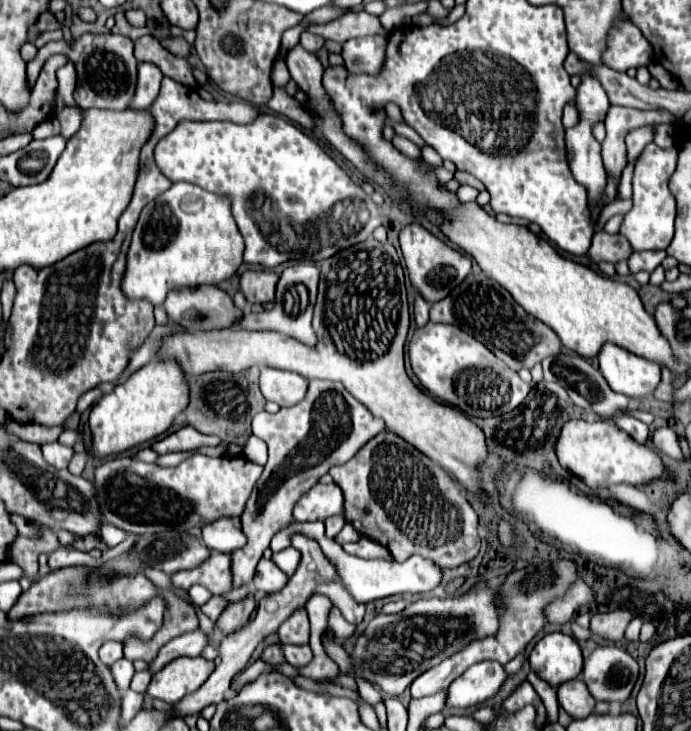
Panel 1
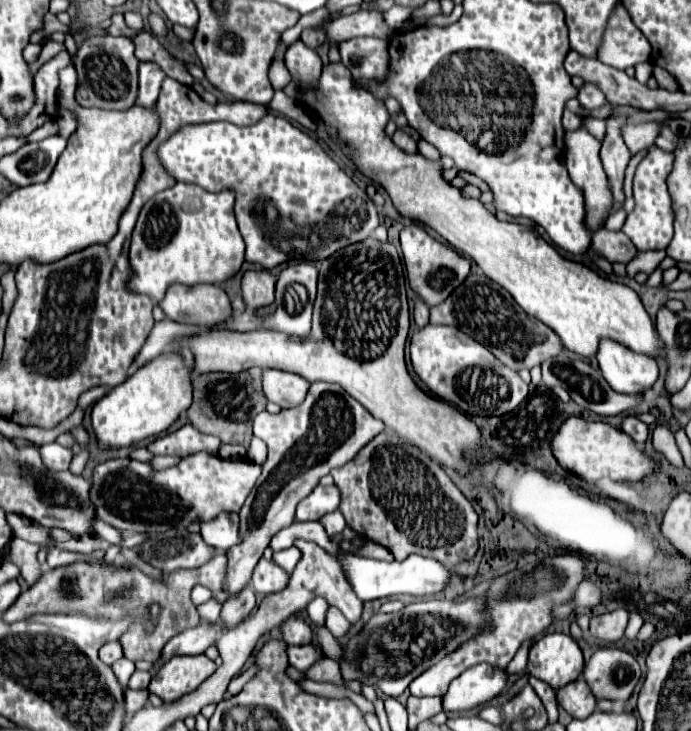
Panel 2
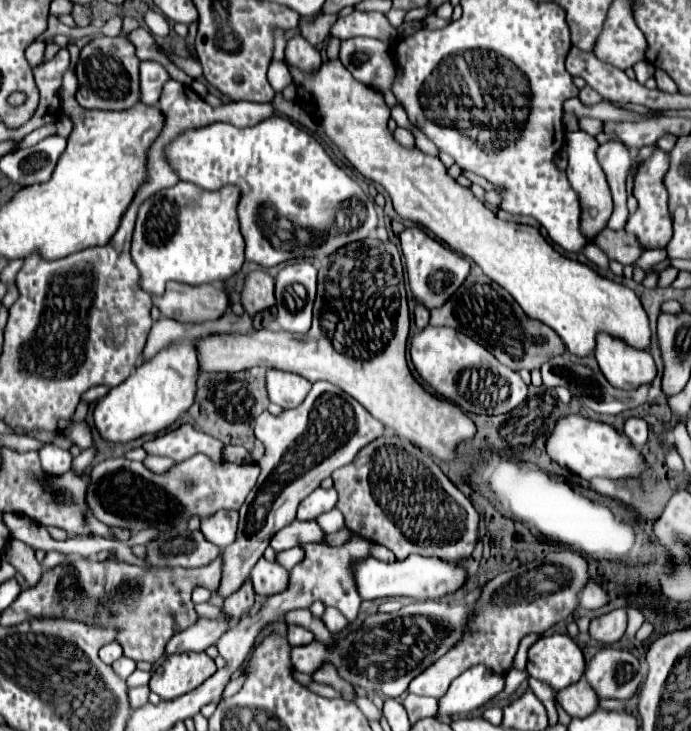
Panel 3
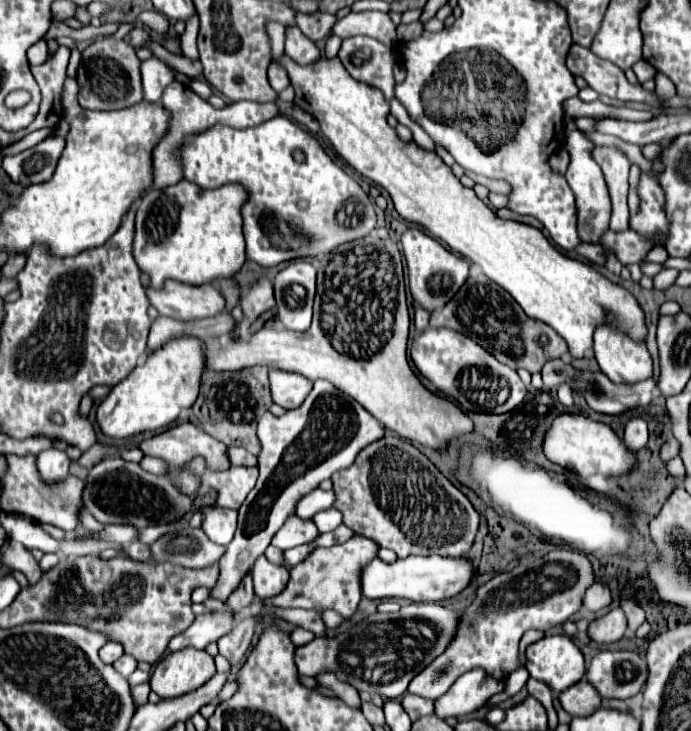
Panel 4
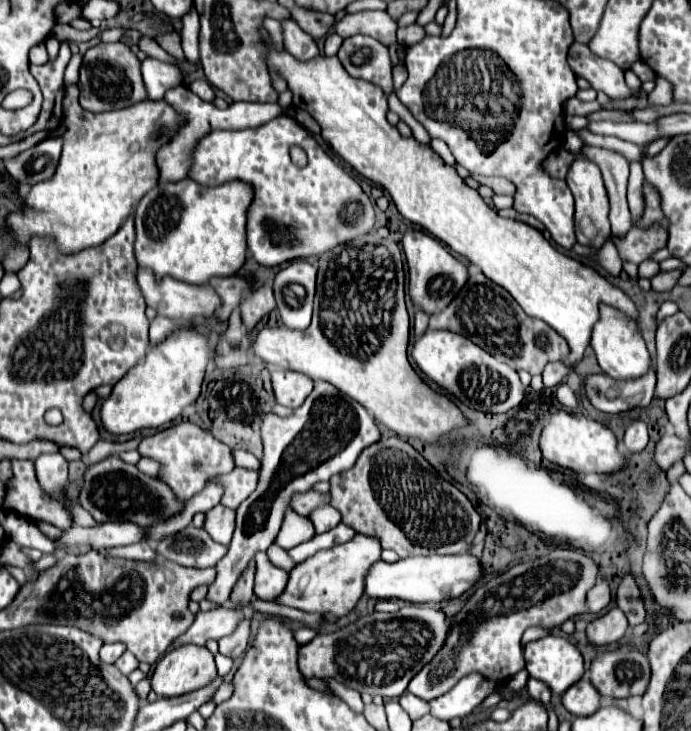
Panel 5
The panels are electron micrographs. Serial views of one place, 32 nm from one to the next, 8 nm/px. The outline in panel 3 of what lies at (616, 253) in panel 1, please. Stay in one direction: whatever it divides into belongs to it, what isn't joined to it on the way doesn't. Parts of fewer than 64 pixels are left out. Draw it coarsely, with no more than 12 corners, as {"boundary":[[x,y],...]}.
{"boundary":[[602,230],[594,244],[620,264],[640,258],[640,244],[624,230]]}

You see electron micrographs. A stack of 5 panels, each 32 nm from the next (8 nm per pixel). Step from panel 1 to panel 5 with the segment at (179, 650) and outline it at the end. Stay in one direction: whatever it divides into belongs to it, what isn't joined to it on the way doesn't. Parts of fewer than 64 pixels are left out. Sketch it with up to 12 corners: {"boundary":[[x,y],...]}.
{"boundary":[[234,608],[200,612],[172,648],[206,646],[234,632],[242,612]]}

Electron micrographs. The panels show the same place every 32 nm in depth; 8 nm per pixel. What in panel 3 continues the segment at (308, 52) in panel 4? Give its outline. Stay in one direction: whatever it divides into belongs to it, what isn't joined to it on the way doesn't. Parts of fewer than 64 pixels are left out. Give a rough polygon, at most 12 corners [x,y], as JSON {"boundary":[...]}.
{"boundary":[[300,34],[286,46],[286,64],[304,74],[318,72],[322,60]]}

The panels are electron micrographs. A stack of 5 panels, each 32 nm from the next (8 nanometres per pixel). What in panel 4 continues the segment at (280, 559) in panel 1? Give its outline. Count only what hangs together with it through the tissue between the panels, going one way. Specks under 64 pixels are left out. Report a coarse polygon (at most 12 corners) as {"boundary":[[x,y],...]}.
{"boundary":[[302,544],[284,552],[286,568],[302,562],[312,550],[312,544]]}

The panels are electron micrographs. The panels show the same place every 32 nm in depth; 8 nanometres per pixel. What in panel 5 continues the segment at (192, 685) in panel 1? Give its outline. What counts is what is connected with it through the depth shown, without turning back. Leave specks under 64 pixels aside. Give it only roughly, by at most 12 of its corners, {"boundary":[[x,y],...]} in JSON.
{"boundary":[[200,646],[166,652],[152,674],[158,696],[182,696],[216,676]]}

